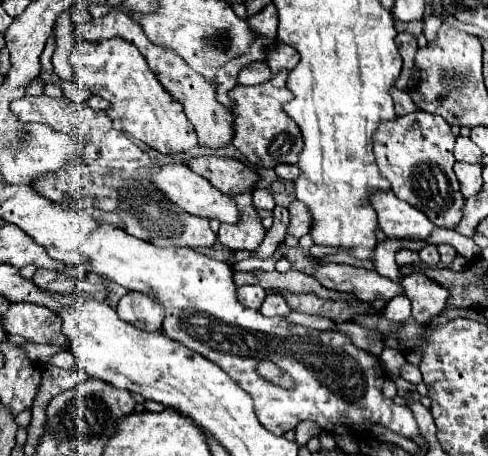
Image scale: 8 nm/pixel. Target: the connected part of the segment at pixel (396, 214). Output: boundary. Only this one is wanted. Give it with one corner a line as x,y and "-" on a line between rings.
391,190
371,194
371,198
379,218
379,228
387,238
425,240
433,232
435,224
421,210
399,200

